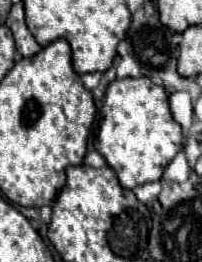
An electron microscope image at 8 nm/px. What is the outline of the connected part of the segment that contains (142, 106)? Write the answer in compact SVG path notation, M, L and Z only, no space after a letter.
M115 78L101 108L101 126L95 148L103 154L107 164L115 170L121 186L135 188L145 182L159 180L165 166L181 150L183 130L169 112L169 100L163 86L151 78Z

